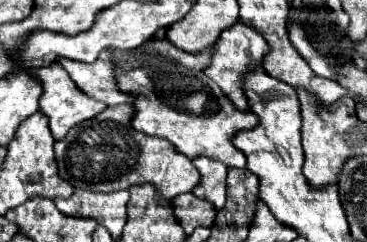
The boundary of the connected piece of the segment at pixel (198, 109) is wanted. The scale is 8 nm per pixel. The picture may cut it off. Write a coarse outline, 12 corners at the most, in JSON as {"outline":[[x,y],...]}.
{"outline":[[117,71],[133,129],[243,169],[235,131],[257,127],[203,71]]}

